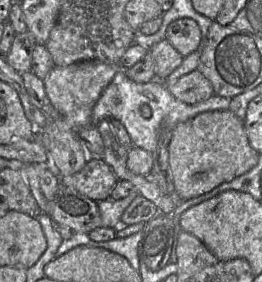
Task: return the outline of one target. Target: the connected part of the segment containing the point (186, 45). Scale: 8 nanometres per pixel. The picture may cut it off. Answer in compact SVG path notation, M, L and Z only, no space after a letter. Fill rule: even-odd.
M181 18L168 26L165 39L186 57L198 49L201 43L201 30L193 19Z

